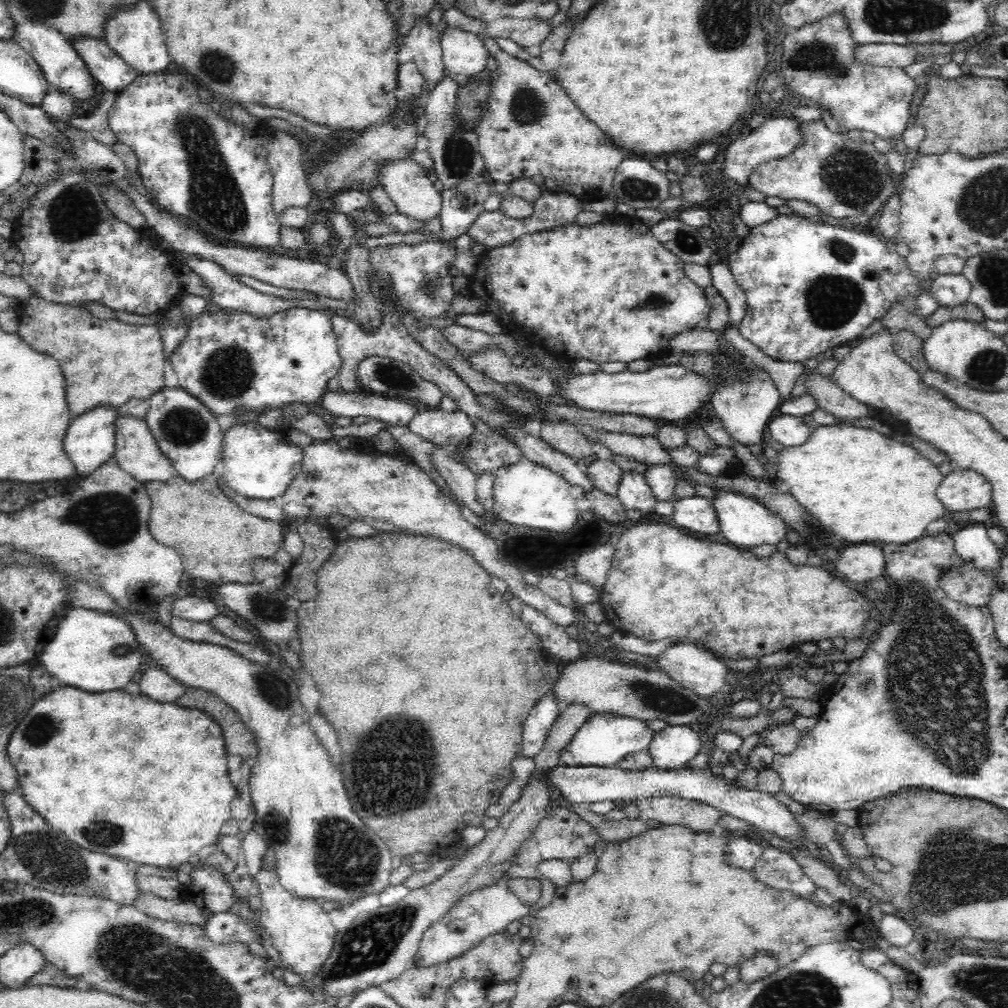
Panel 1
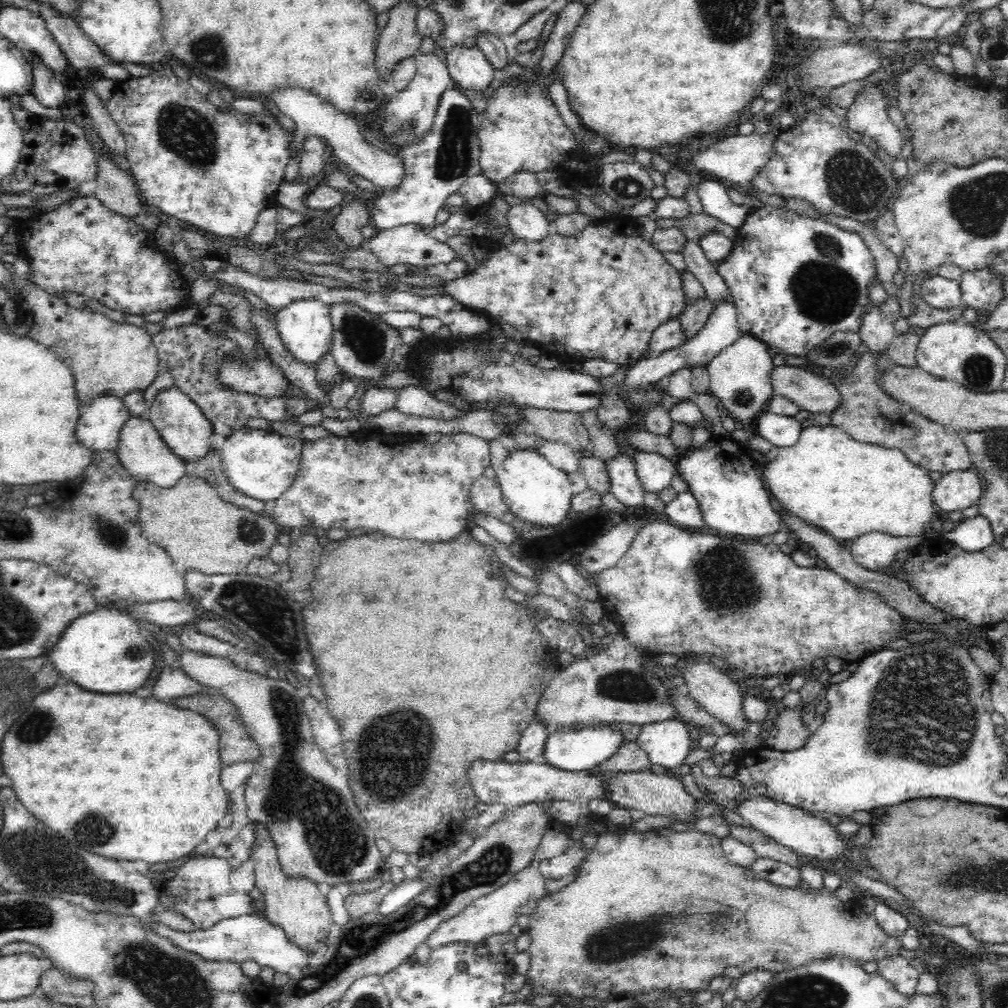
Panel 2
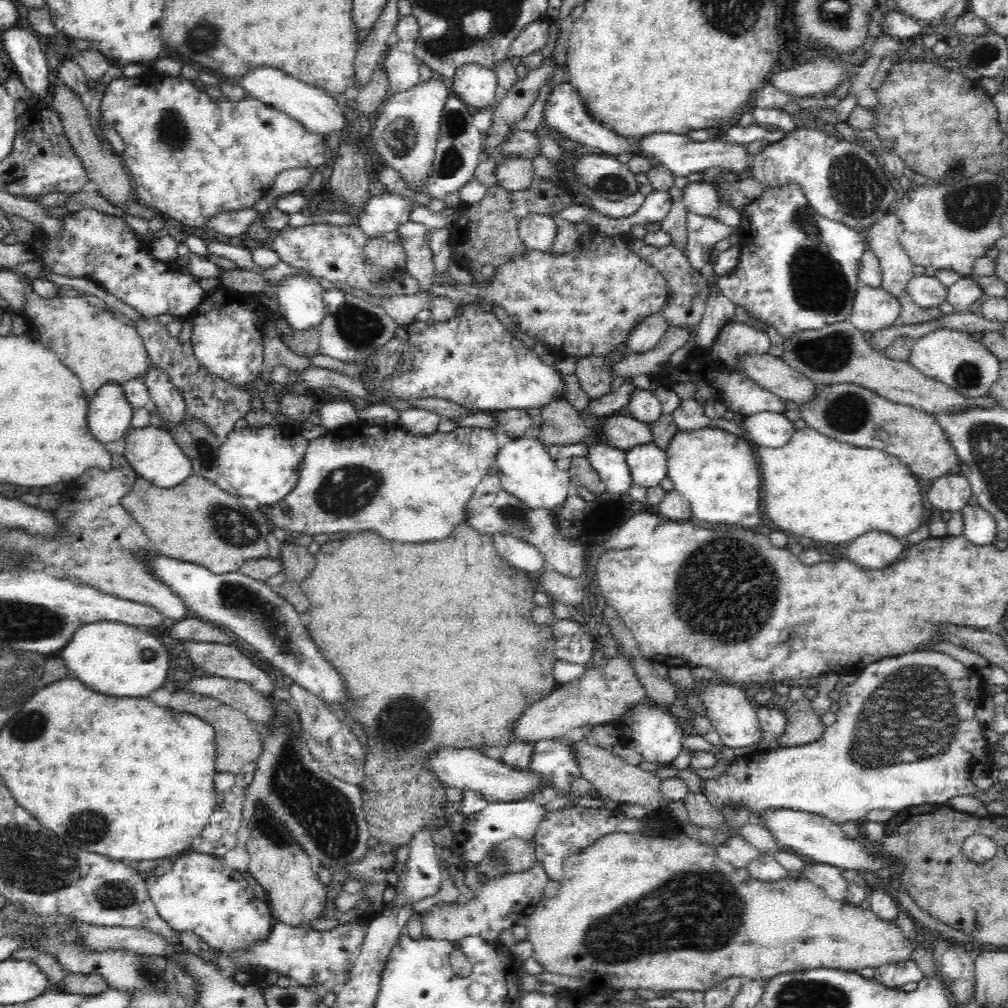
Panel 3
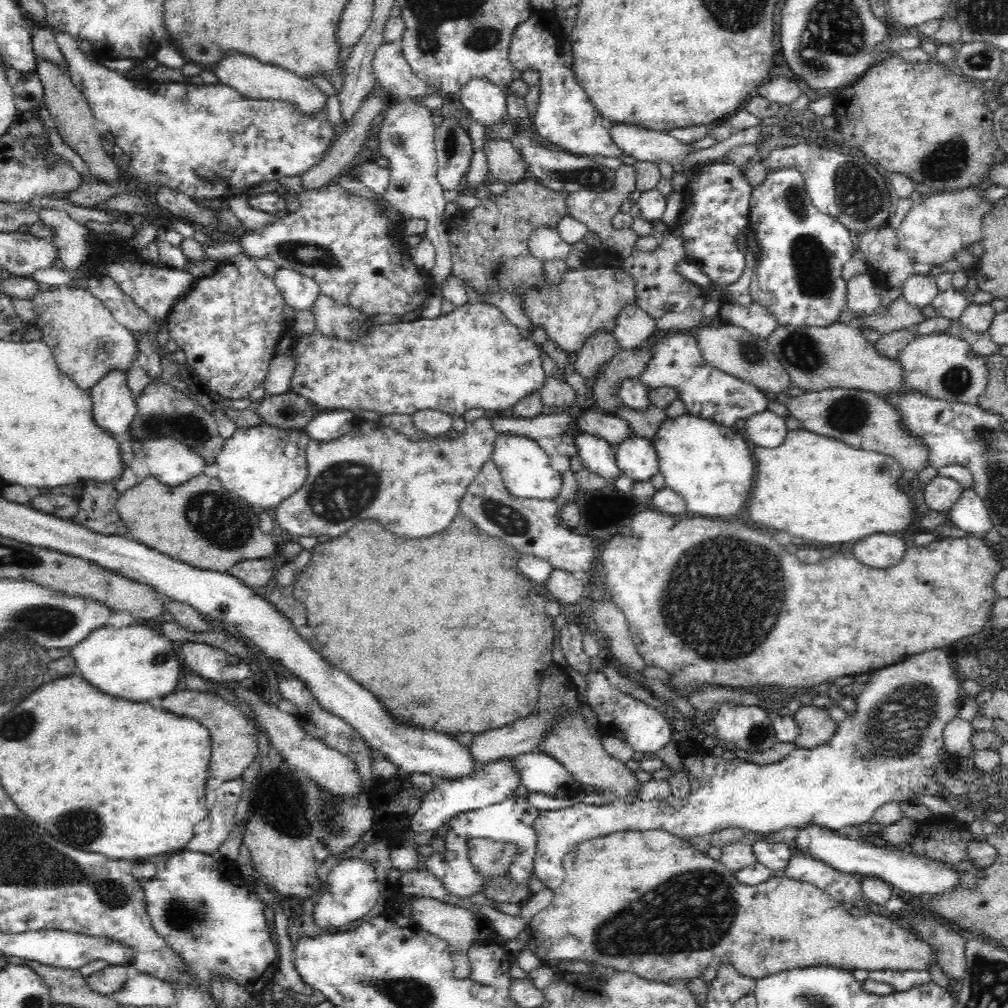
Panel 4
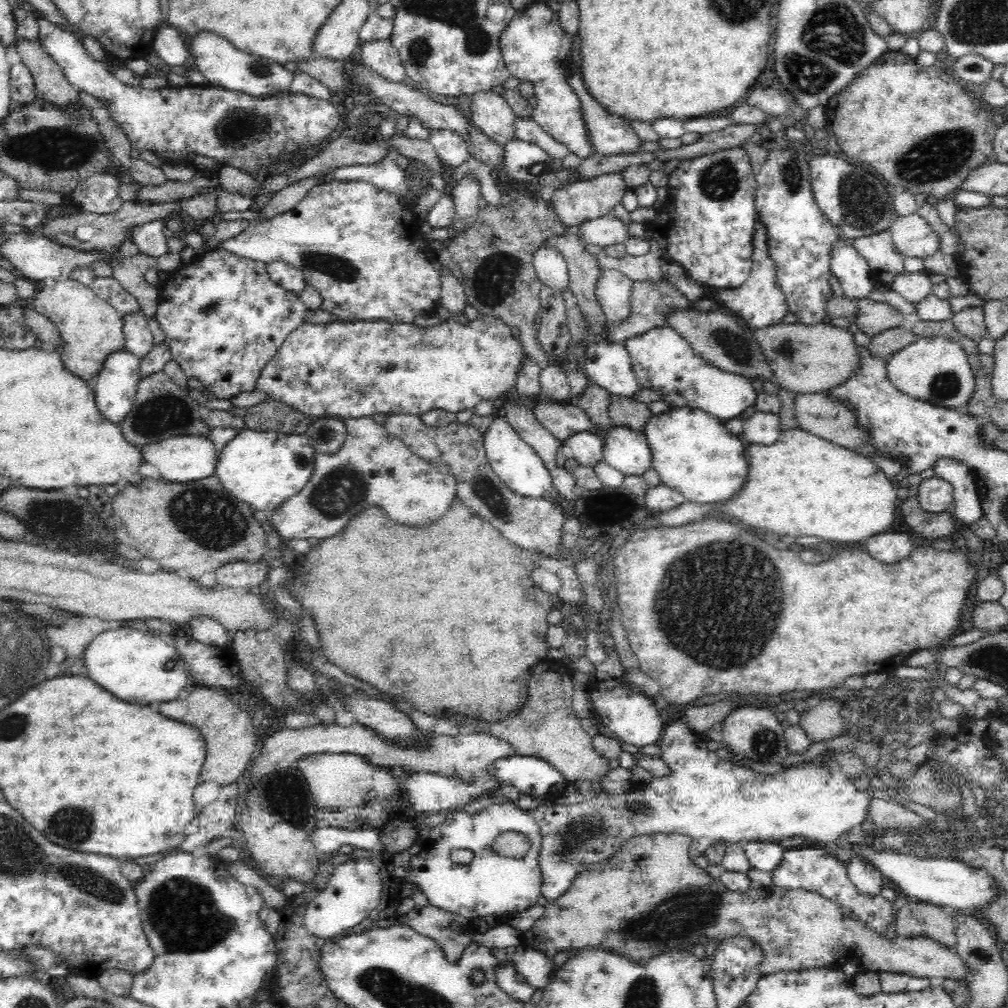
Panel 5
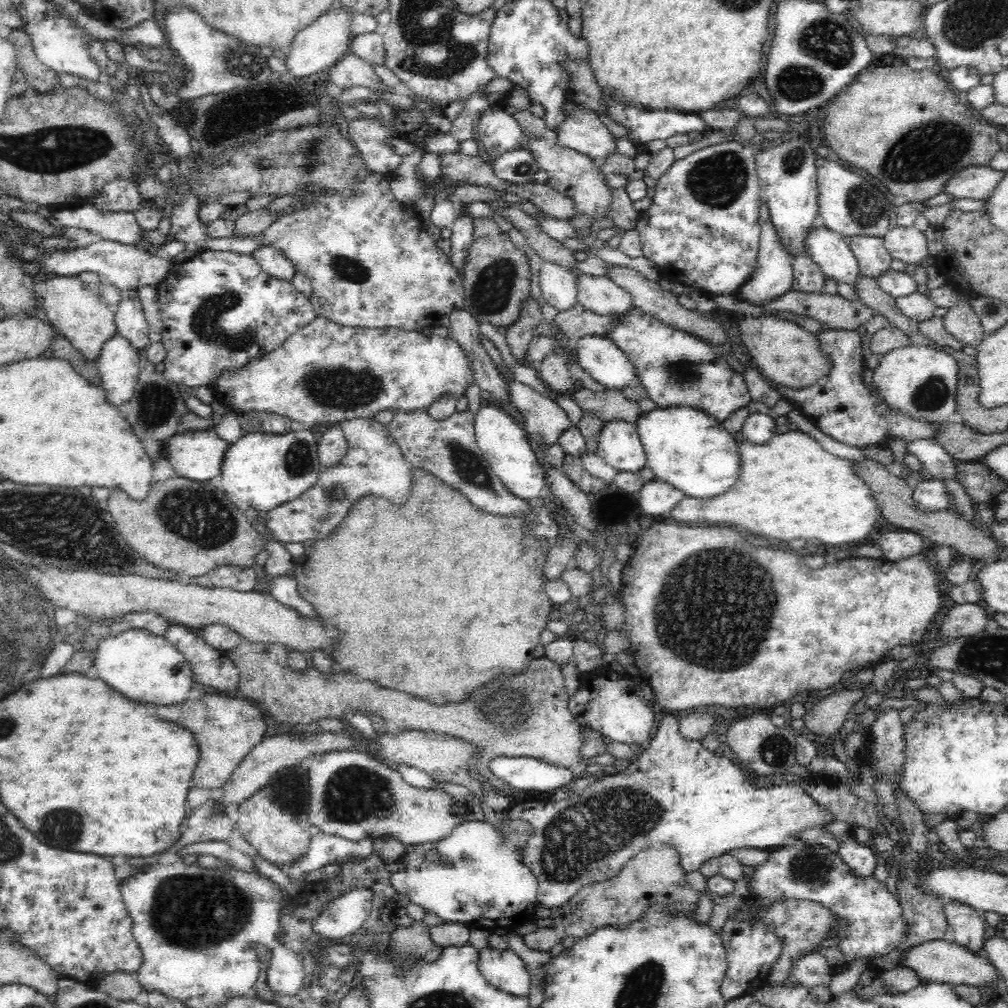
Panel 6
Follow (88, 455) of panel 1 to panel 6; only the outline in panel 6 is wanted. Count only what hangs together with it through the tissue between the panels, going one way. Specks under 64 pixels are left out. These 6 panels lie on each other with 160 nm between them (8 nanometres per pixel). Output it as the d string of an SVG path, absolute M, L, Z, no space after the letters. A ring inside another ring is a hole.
M119 332L102 346L95 360L107 402L120 406L132 398L139 376L139 352Z

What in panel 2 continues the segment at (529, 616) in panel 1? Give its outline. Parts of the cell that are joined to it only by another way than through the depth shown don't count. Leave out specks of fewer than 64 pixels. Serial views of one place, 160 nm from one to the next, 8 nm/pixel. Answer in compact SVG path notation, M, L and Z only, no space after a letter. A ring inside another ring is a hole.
M550 617L548 620L536 622L538 630L546 637L549 645L558 652L572 652L574 656L583 658L587 652L588 639L581 636L569 622L561 622Z

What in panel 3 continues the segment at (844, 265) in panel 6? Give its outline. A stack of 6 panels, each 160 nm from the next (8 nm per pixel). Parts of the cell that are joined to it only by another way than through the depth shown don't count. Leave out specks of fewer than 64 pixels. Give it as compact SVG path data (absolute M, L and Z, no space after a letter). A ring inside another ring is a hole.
M858 284L850 318L858 330L869 335L890 327L899 311L898 298L886 292L881 286L874 289L868 285Z

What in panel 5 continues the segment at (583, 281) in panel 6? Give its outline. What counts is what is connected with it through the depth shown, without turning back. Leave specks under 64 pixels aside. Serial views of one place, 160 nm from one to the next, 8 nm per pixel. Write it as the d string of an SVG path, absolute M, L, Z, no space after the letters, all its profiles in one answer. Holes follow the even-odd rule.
M618 270L600 273L594 295L602 307L602 313L613 324L620 324L630 312L632 278Z

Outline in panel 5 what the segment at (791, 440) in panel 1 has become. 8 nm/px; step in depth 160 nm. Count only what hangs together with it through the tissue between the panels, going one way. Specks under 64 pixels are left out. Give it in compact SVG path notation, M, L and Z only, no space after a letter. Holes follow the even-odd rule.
M757 411L743 421L742 436L752 445L770 446L780 433L779 415Z

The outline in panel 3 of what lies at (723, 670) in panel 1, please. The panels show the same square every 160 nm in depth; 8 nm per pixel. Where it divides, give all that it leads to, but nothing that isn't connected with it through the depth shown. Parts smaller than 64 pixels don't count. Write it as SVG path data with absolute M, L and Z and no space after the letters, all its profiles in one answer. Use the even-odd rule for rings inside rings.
M711 681L701 688L699 697L700 705L706 706L706 716L711 722L711 729L718 733L724 747L747 748L762 740L764 732L756 712L757 707L751 700L746 699L741 686Z

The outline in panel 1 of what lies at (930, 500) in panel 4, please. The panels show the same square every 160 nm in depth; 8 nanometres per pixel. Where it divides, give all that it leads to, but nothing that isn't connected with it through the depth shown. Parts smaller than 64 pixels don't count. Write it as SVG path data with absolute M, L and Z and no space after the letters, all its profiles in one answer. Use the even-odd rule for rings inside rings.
M953 467L952 471L943 477L935 494L947 513L953 514L988 508L994 500L992 492L993 486L982 474L972 469Z

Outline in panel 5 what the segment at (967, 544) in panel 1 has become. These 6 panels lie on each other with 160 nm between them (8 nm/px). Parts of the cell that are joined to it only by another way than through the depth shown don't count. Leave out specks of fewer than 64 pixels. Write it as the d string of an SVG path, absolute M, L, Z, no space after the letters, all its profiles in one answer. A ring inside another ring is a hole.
M940 458L932 466L934 476L946 480L953 489L952 513L956 520L971 525L983 516L976 478L961 460Z

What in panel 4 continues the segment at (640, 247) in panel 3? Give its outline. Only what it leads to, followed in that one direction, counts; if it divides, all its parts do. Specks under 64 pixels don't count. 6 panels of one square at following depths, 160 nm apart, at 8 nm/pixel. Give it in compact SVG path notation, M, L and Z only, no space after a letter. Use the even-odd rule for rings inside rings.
M670 227L663 234L659 245L652 251L642 252L633 249L633 253L622 260L622 268L630 272L634 281L634 300L642 311L648 313L654 321L654 330L681 331L691 334L704 322L702 310L704 303L709 301L708 295L700 287L687 282L674 271L678 260L684 258L682 231Z

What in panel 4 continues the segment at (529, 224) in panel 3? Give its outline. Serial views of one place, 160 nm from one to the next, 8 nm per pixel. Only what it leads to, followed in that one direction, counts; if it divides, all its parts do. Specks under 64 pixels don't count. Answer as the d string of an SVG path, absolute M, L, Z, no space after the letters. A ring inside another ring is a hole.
M538 227L530 233L529 251L542 264L556 259L565 260L569 250L570 245L560 238L557 229Z

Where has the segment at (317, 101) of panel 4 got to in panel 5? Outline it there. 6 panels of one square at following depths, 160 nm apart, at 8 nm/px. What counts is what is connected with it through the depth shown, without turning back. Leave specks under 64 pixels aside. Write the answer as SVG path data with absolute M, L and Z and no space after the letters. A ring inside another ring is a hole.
M202 36L200 40L193 37L188 50L190 57L195 61L198 73L203 78L202 86L228 89L237 93L246 92L252 96L268 96L276 90L288 91L292 85L292 73L284 70L279 63L236 50L220 36Z

